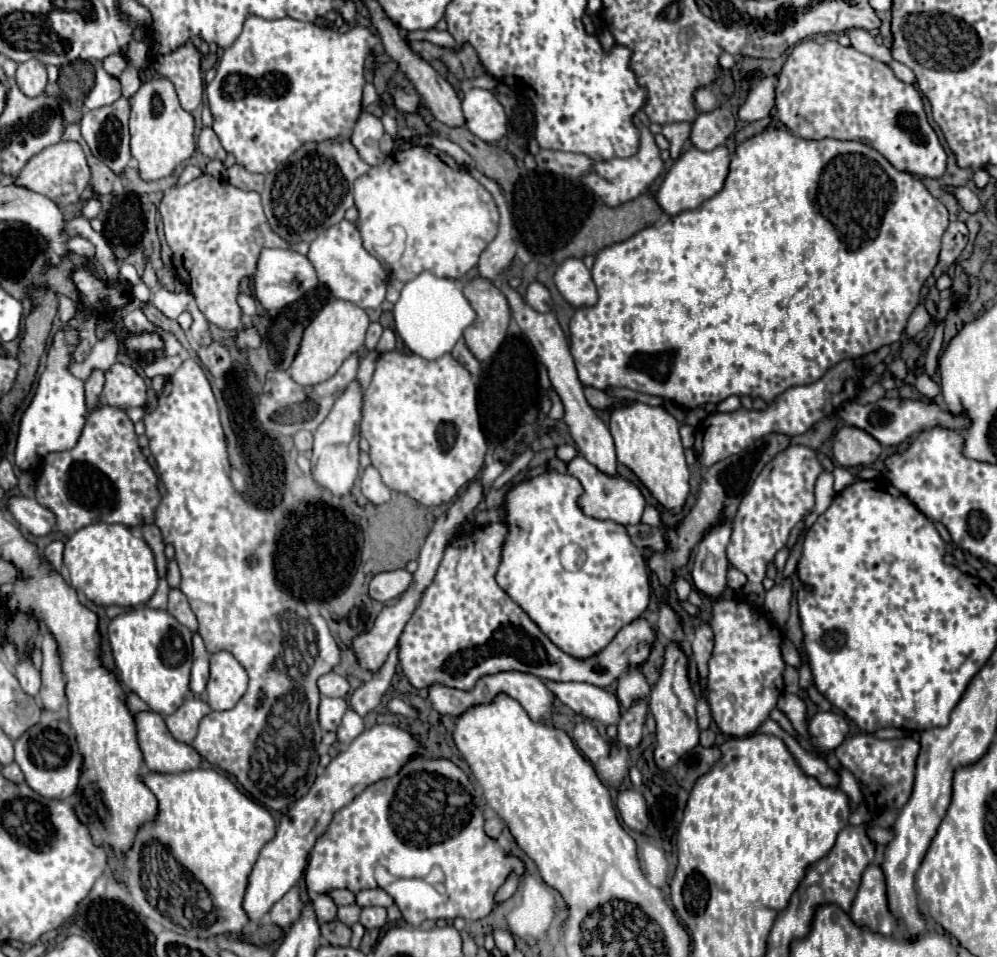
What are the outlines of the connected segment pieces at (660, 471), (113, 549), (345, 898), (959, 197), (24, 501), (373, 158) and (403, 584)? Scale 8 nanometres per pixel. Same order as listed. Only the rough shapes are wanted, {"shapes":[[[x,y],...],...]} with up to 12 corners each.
{"shapes":[[[662,407],[614,409],[618,463],[680,513],[690,471]],[[126,525],[66,541],[72,587],[100,607],[158,589],[152,549]],[[348,889],[328,893],[336,905],[354,905],[356,895]],[[952,187],[952,195],[964,211],[980,209],[976,193],[968,187]],[[8,497],[18,525],[36,537],[56,529],[56,515],[36,499]],[[362,109],[352,143],[368,165],[380,165],[382,121]],[[406,569],[374,575],[370,597],[388,603],[410,587]]]}

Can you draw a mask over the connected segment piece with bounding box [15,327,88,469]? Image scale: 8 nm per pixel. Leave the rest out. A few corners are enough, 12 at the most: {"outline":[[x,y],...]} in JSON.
{"outline":[[76,327],[56,331],[20,421],[15,465],[68,451],[88,417],[70,373]]}

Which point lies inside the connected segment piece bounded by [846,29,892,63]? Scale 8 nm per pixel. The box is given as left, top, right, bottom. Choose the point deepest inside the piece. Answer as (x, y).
(862, 41)

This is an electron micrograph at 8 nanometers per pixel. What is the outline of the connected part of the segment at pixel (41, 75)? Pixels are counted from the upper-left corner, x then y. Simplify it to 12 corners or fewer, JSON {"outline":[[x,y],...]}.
{"outline":[[38,59],[18,65],[18,87],[36,97],[48,83],[46,65]]}

